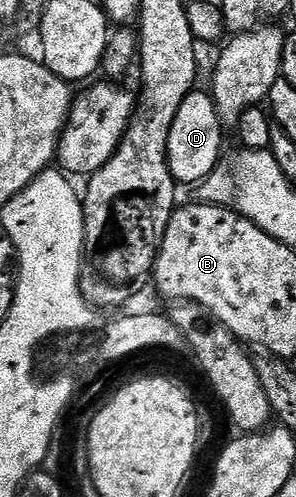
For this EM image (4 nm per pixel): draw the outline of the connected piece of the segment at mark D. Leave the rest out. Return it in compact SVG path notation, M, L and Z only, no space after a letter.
M201 89L191 91L174 118L168 139L168 159L170 172L175 184L202 183L218 167L222 155L222 130L224 124L213 98Z

